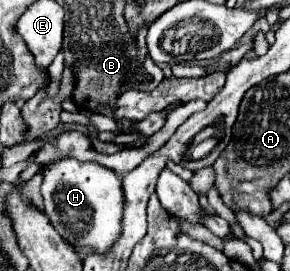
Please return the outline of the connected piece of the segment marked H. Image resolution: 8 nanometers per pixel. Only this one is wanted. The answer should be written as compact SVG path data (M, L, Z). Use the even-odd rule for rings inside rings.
M63 157L41 169L43 211L57 233L73 247L89 247L95 255L105 255L121 237L121 217L125 193L121 191L119 175L95 161L77 161Z

